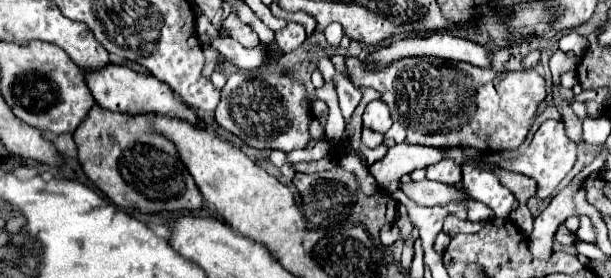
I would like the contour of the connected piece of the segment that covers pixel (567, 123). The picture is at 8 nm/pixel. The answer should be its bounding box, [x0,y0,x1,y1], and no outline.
[559,106,582,142]

